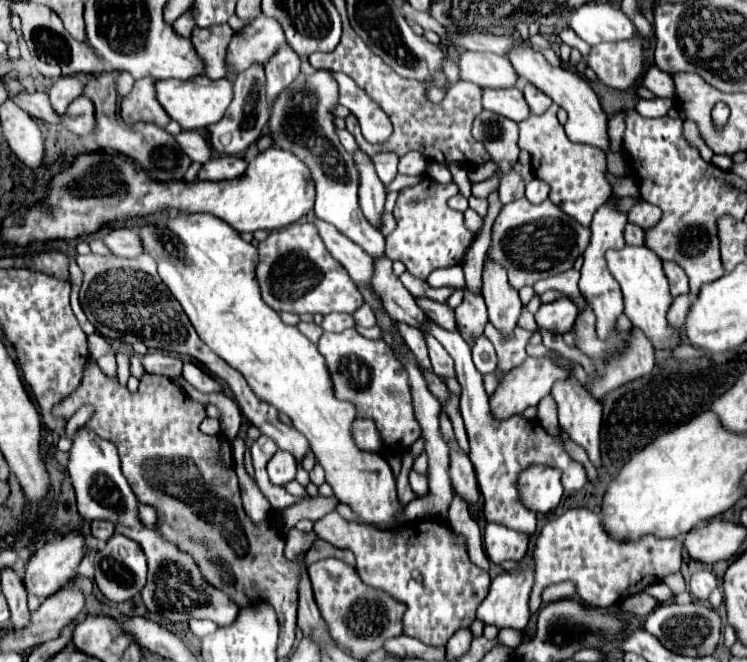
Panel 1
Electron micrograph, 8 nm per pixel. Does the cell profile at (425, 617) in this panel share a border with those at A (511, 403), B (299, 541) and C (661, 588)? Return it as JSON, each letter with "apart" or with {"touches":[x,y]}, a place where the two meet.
{"A":"apart","B":{"touches":[316,534]},"C":"apart"}

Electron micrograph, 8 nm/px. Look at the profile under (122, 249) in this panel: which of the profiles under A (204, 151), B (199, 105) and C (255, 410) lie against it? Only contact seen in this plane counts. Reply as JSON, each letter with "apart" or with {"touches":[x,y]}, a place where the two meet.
{"A":"apart","B":"apart","C":{"touches":[128,257]}}

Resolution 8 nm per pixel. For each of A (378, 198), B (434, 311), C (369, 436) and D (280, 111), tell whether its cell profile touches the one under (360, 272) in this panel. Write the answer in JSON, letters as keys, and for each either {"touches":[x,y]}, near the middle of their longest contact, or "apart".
{"A":"apart","B":"apart","C":"apart","D":{"touches":[344,234]}}

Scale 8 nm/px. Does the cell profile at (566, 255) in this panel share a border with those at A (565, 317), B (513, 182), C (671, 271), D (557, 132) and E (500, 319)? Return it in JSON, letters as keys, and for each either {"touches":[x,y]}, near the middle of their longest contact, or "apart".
{"A":"apart","B":{"touches":[513,200]},"C":"apart","D":{"touches":[567,214]},"E":{"touches":[505,269]}}

